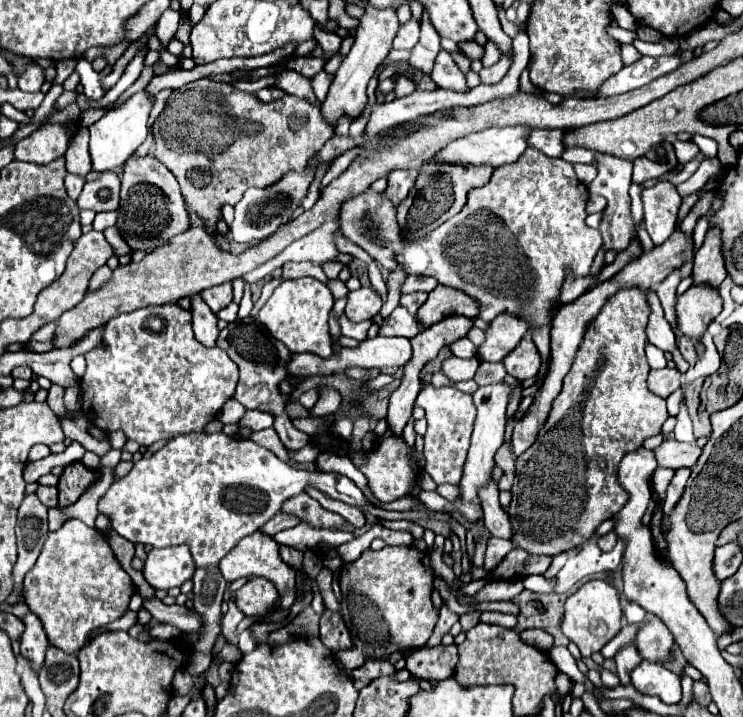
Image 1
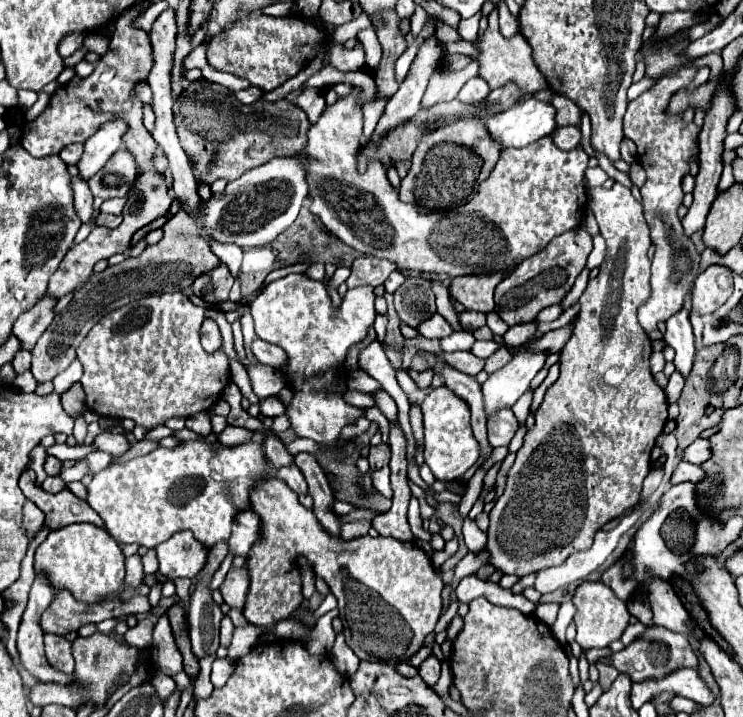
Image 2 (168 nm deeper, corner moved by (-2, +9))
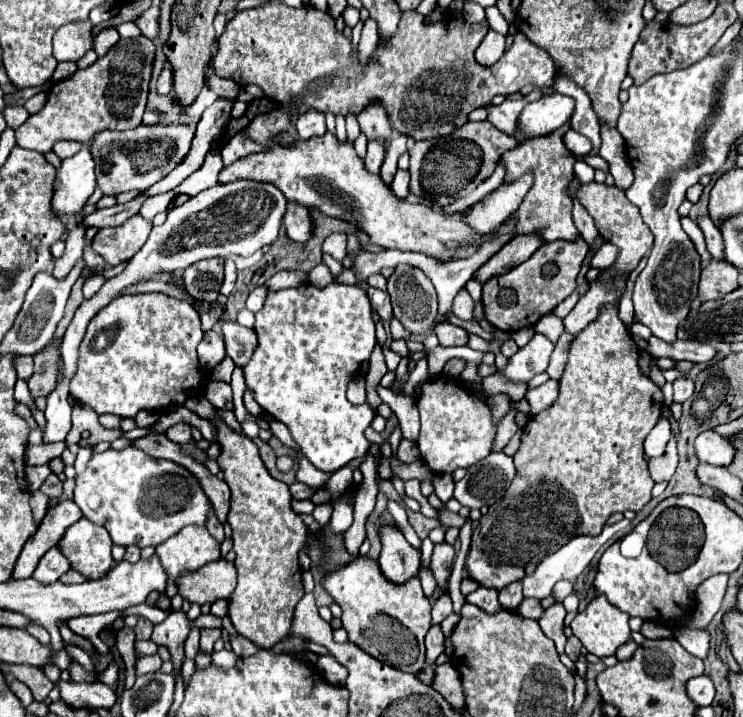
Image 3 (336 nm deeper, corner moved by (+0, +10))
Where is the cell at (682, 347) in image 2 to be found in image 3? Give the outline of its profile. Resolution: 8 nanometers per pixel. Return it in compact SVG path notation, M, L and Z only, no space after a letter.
M680 378L674 382L674 402L676 404L684 404L688 398L692 398L692 394L694 394L692 378L688 378L688 380Z

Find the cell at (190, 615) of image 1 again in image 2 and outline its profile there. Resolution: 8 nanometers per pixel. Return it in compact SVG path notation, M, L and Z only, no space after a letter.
M58 593L50 609L42 615L42 627L46 633L66 635L70 631L78 631L84 623L100 623L104 619L130 613L150 613L150 609L148 595L134 595L128 603L110 599L102 605L82 605L80 601L74 601L70 593Z

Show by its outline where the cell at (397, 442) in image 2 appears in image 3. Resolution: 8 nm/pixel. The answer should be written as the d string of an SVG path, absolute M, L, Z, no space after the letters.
M384 526L382 532L380 572L390 576L390 582L402 584L412 576L418 576L420 552L406 542L402 532L394 526Z

